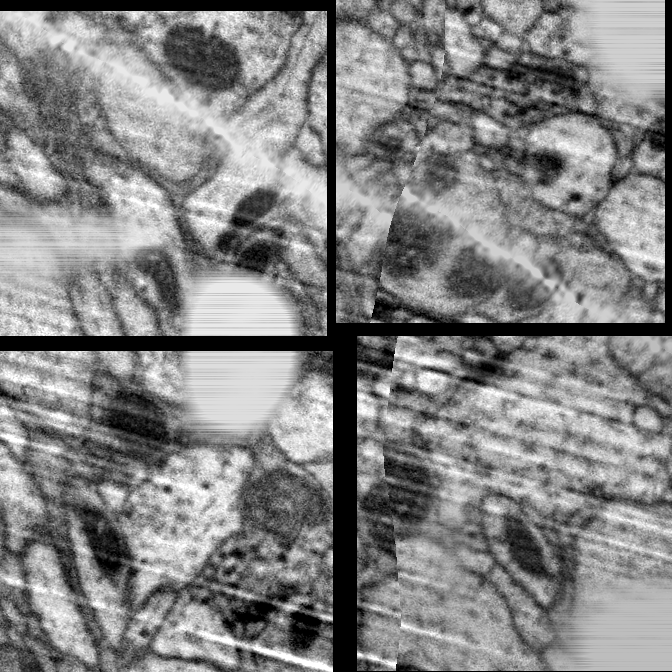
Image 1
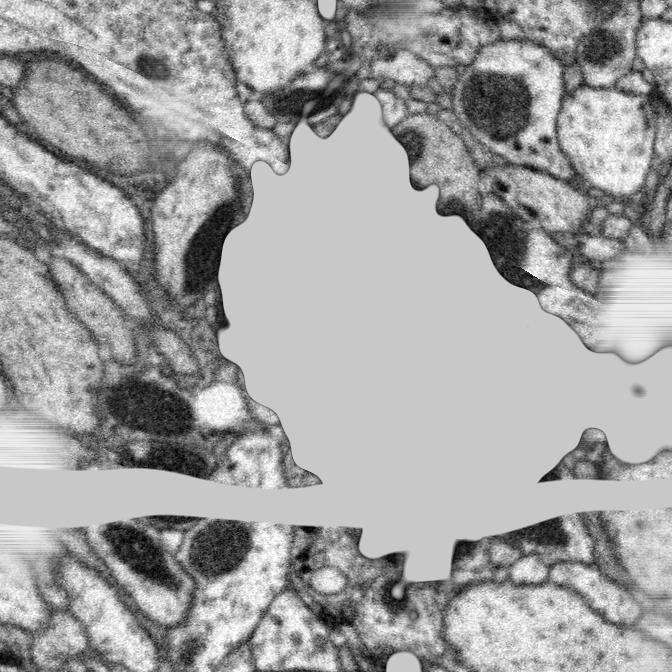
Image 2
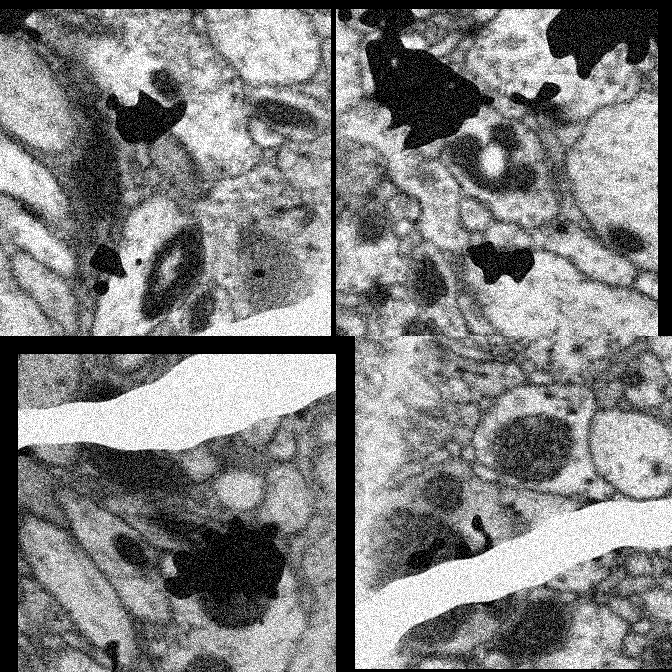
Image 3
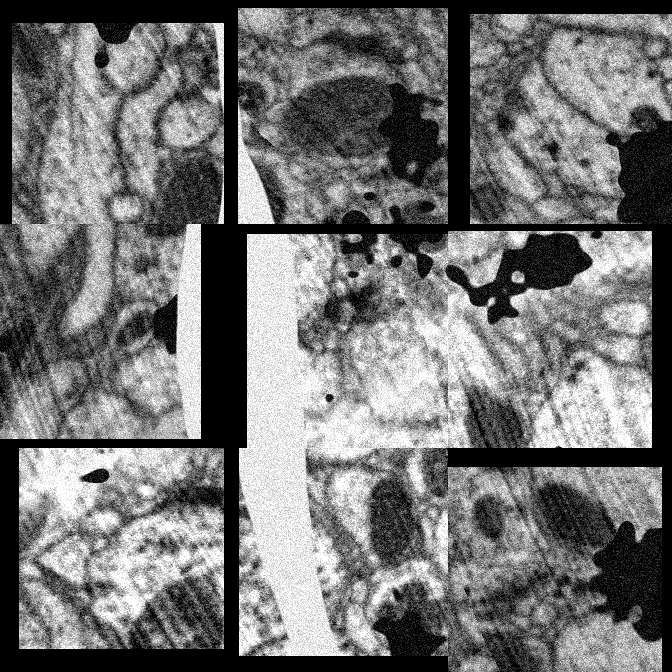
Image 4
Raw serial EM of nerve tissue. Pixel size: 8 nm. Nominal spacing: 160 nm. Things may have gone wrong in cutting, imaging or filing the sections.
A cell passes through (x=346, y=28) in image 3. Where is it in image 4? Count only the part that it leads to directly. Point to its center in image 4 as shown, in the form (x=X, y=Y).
(x=169, y=369)

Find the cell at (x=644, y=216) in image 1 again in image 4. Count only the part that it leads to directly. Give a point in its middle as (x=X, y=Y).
(x=608, y=80)

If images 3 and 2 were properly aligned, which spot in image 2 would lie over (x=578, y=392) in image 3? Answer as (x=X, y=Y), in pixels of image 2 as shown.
(x=546, y=50)

